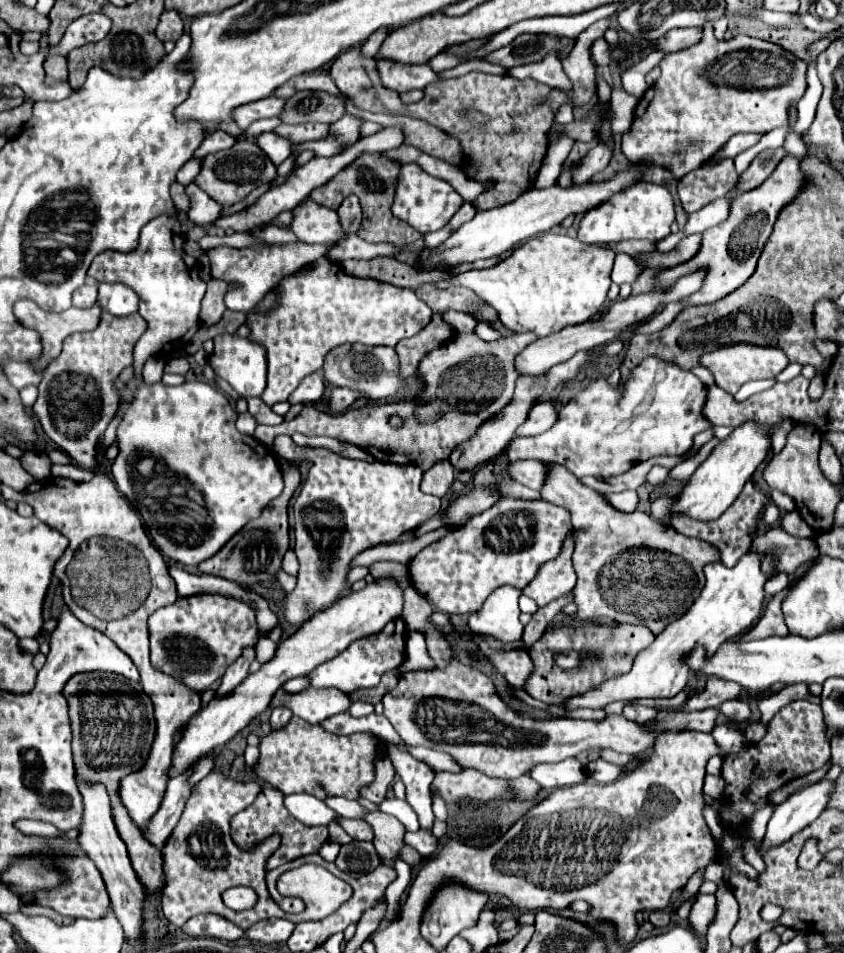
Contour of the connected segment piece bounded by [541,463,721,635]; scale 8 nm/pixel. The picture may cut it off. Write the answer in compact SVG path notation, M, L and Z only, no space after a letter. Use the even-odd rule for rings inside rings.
M547 463L541 497L571 513L575 529L573 569L577 573L573 595L579 607L577 615L585 621L609 619L615 623L645 625L653 635L659 635L669 623L683 617L699 597L705 585L703 567L721 559L711 543L691 539L671 527L663 529L659 523L645 523L649 527L655 525L655 533L639 533L639 517L649 517L647 513L621 513L613 509L601 493L581 485L577 477L557 463ZM641 549L649 571L637 577Z

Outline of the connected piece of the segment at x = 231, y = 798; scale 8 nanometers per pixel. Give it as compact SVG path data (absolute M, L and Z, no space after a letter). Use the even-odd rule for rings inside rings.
M211 771L205 779L201 779L193 787L191 797L185 803L185 811L177 827L169 835L165 847L161 849L163 861L165 861L163 913L173 925L183 927L183 923L189 917L199 915L199 913L223 915L231 919L233 923L237 923L241 929L251 927L259 919L269 919L269 917L287 917L289 921L299 923L307 919L323 919L351 897L351 887L323 867L323 889L313 889L311 913L291 915L279 909L279 905L271 899L267 885L265 885L265 861L279 847L279 841L281 841L279 835L271 835L265 841L261 841L257 847L243 851L231 839L231 829L229 829L233 815L247 809L259 791L261 791L259 783L237 783L219 771ZM235 885L251 887L257 893L259 899L255 907L247 911L231 911L225 907L221 893Z

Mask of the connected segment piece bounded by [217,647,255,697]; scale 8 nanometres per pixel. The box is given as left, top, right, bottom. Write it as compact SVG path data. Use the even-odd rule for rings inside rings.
M245 647L243 653L237 657L237 661L227 667L227 671L223 675L223 681L221 681L219 689L217 689L217 697L219 695L227 695L229 691L233 691L235 685L239 685L247 677L249 665L251 665L253 659L255 659L255 649L253 647Z

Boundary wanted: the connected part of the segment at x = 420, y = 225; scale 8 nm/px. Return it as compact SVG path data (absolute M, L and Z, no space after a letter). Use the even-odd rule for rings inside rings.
M405 163L401 165L401 177L391 211L395 217L411 223L411 227L425 235L429 231L441 229L455 215L459 205L463 205L463 201L465 199L451 187L451 183L425 173L417 163Z

